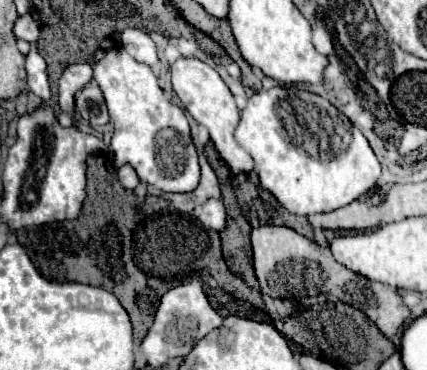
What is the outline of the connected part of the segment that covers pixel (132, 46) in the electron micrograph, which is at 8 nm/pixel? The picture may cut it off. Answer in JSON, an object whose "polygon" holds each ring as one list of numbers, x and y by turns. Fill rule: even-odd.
{"polygon":[[128,27,122,31,122,47,136,59,136,61,142,61,150,67,154,67,158,63,158,51,156,51,156,45,154,41,150,39,150,35,142,29,134,29,134,27]]}

